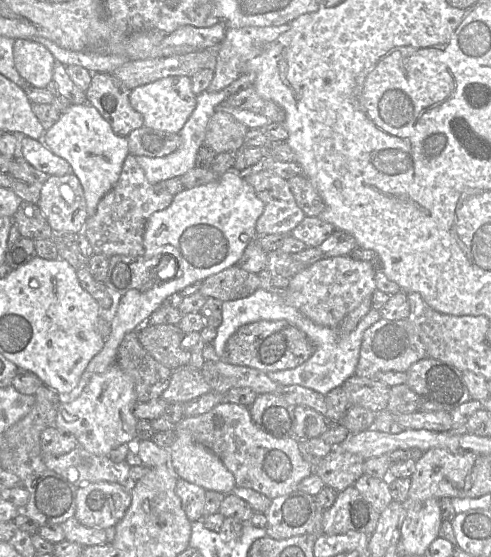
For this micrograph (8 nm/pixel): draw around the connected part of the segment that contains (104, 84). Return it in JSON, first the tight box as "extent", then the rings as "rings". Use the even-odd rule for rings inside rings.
{"extent":[85,73,143,136],"rings":[[[95,73],[85,92],[86,103],[95,107],[120,136],[143,126],[142,115],[130,104],[130,91],[113,74]]]}

